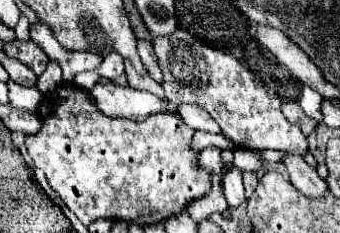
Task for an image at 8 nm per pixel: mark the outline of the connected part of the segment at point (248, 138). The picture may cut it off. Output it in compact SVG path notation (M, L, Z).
M182 28L168 38L154 38L152 44L164 76L160 86L170 102L202 106L220 124L222 134L238 148L286 150L300 156L308 152L308 142L300 126L288 122L280 110L280 96L256 78L251 70L246 70L232 54L202 44Z

